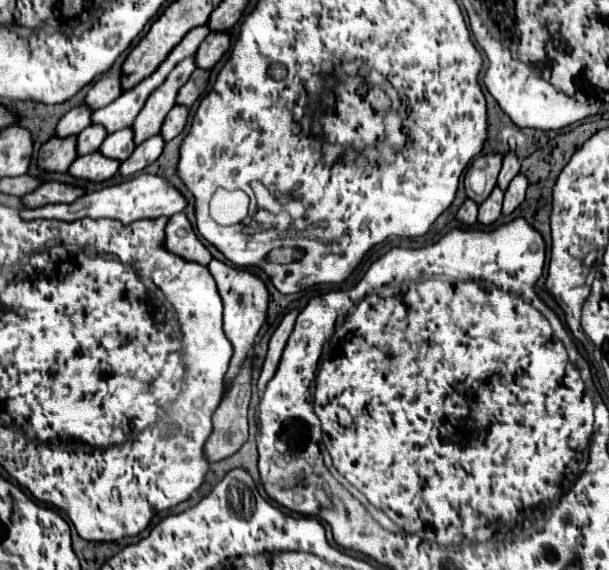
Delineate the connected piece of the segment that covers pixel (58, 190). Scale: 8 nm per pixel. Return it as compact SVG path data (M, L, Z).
M50 181L40 185L34 193L24 195L24 203L26 207L42 207L48 203L72 203L78 197L82 197L86 191L82 187L76 185L66 185L60 181Z

